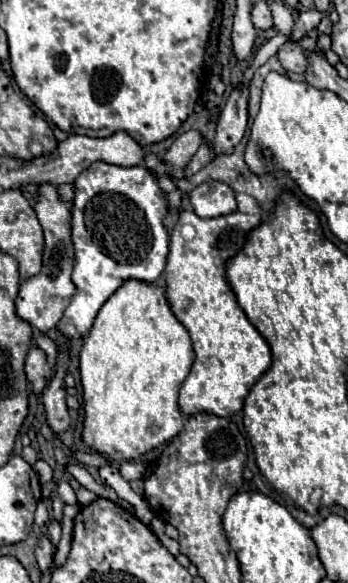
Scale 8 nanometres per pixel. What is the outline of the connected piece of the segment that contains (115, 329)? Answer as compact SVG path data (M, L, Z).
M128 279L124 281L124 285L120 285L120 289L116 289L116 293L112 293L112 297L102 305L102 309L98 311L94 325L90 327L82 351L80 351L80 377L82 377L82 387L84 387L84 409L86 409L86 419L84 419L84 431L82 431L82 439L96 449L98 453L106 455L110 461L130 461L130 459L138 459L140 455L168 443L172 437L176 437L176 433L180 433L180 429L184 427L186 415L178 409L178 389L184 383L186 375L190 373L194 361L194 349L192 349L192 339L188 335L188 329L174 317L170 303L166 299L166 287L164 285L154 285L154 283L146 283L146 281L136 281L136 279Z

